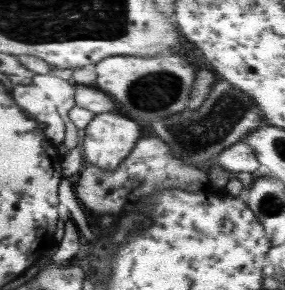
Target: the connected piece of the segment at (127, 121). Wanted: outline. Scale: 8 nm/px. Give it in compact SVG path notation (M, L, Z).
M95 115L84 128L85 136L80 140L84 147L84 164L112 171L140 139L140 127L137 120L122 115Z

